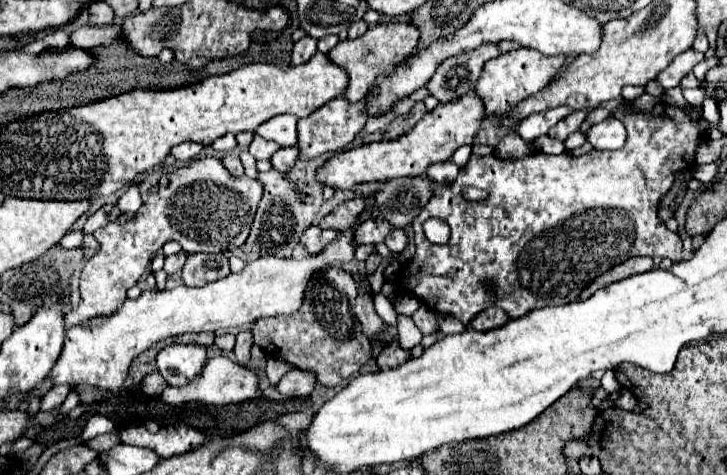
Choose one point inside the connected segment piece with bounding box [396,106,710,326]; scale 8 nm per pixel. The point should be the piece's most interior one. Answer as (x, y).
(550, 225)

